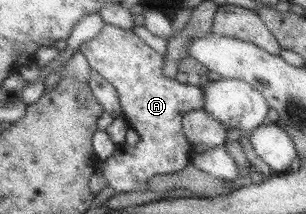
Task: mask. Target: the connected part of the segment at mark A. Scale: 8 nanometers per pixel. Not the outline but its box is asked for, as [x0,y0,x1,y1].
[80,24,205,192]

